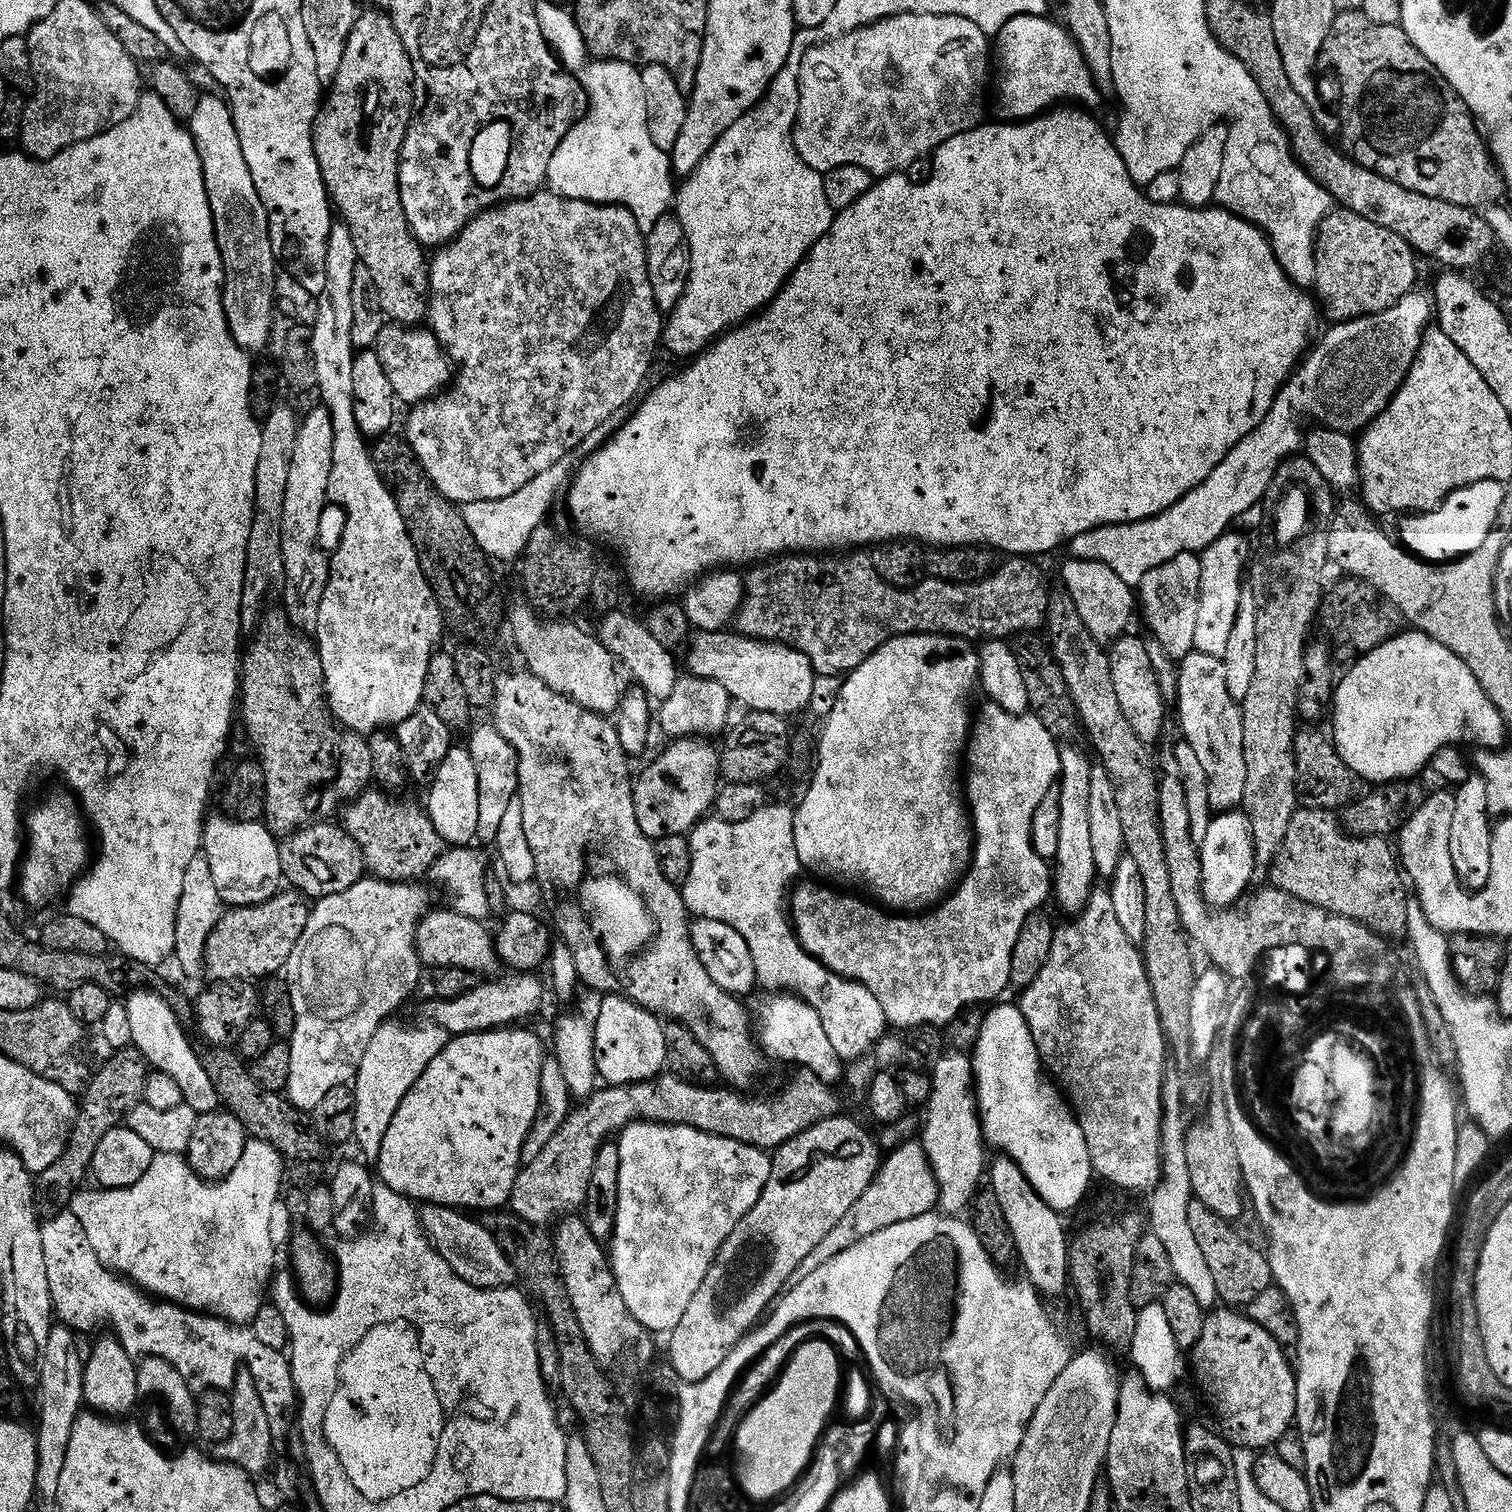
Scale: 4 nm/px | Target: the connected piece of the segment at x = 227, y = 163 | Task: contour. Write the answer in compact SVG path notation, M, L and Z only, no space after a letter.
M201 95L196 101L194 114L188 121L188 129L195 140L195 148L202 162L204 185L215 220L216 241L224 263L224 313L228 329L237 346L249 354L256 354L259 348L267 346L268 339L272 336L272 315L277 315L278 312L278 261L270 242L269 218L262 200L258 197L258 190L246 165L246 158L242 154L241 139L238 138L237 127L234 126L231 105L221 95Z

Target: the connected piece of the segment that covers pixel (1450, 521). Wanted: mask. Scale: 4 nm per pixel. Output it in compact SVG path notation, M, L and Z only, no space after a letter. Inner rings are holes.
M1492 479L1462 487L1430 512L1401 517L1399 541L1407 551L1431 563L1445 563L1448 559L1467 556L1480 548L1497 525L1500 506L1507 491L1501 481Z

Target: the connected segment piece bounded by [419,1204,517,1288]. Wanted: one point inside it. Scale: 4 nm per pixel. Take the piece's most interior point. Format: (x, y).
(470, 1250)

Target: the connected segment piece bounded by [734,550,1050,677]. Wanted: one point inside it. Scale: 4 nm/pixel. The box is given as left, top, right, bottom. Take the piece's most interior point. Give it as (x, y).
(832, 607)

